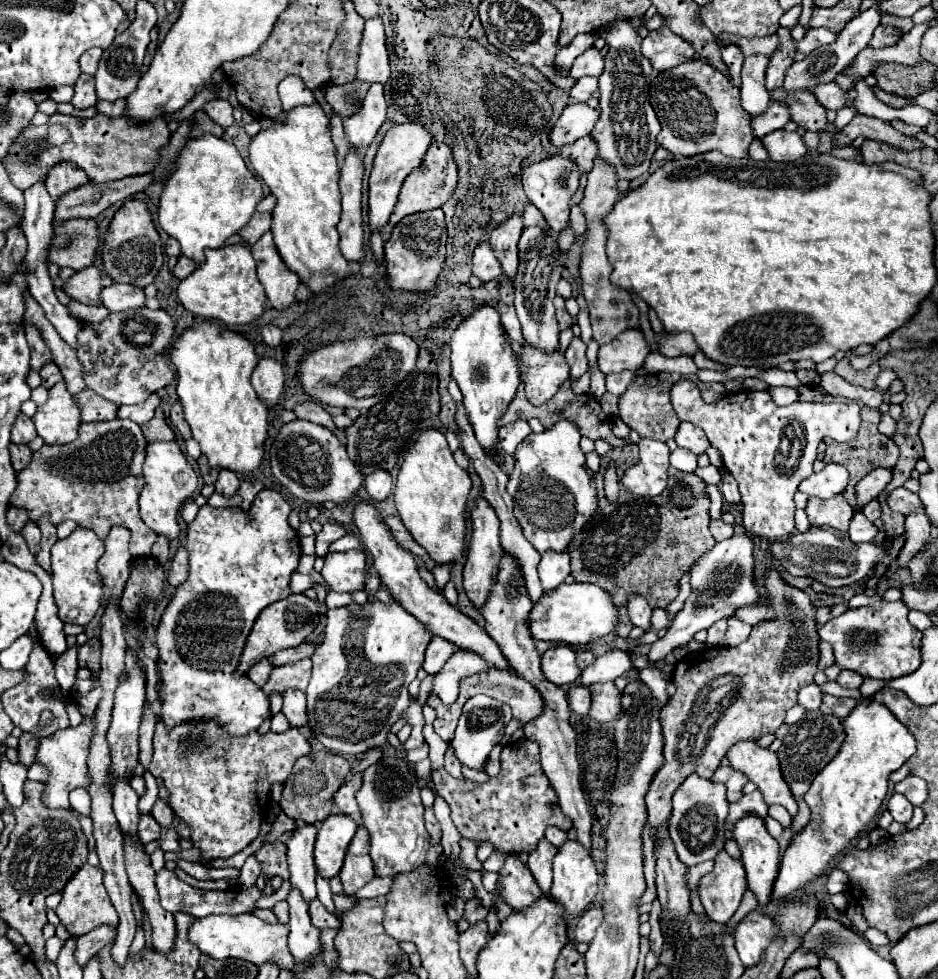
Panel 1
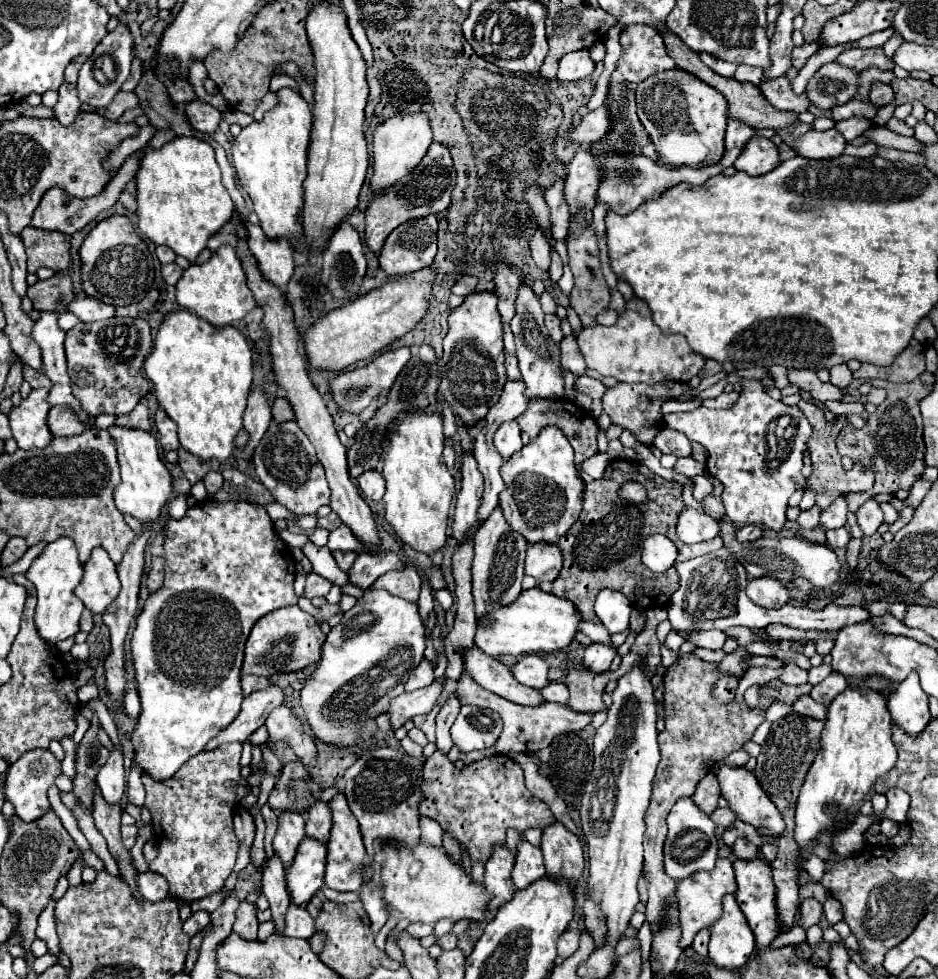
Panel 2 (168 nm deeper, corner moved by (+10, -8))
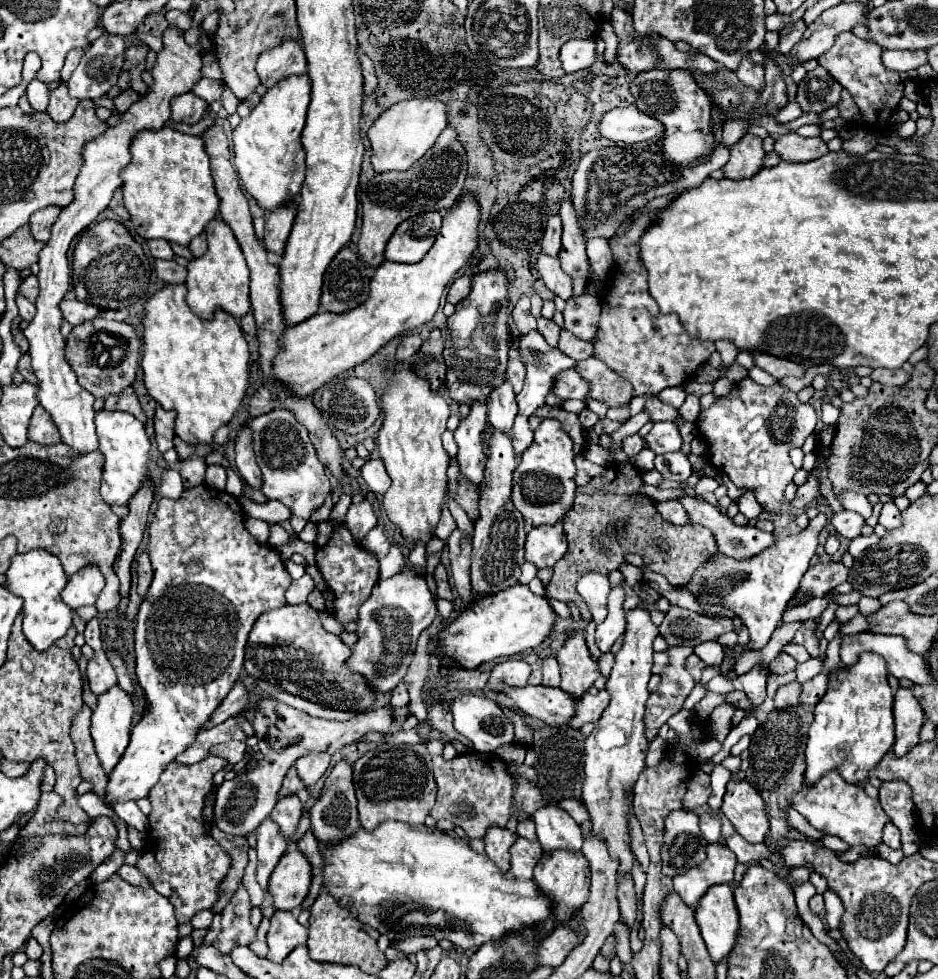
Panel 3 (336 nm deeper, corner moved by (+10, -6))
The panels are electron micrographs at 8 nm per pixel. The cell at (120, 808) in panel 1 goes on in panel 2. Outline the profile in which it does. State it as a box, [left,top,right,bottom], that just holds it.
[97,748,125,804]

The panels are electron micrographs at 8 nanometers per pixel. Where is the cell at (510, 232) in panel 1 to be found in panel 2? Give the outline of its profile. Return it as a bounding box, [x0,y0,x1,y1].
[495,264,521,324]

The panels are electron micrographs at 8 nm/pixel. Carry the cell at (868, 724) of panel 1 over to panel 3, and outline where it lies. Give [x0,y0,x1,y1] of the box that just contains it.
[805,654,895,786]

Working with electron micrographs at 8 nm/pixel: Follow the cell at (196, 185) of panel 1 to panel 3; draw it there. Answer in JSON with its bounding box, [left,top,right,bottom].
[121,128,219,246]

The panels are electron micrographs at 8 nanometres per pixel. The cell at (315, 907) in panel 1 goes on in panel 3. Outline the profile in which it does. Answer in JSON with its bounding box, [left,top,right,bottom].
[267,910,307,962]

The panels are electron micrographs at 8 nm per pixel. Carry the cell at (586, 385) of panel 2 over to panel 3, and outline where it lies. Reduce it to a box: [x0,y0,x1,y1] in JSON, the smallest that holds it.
[553,370,589,400]

